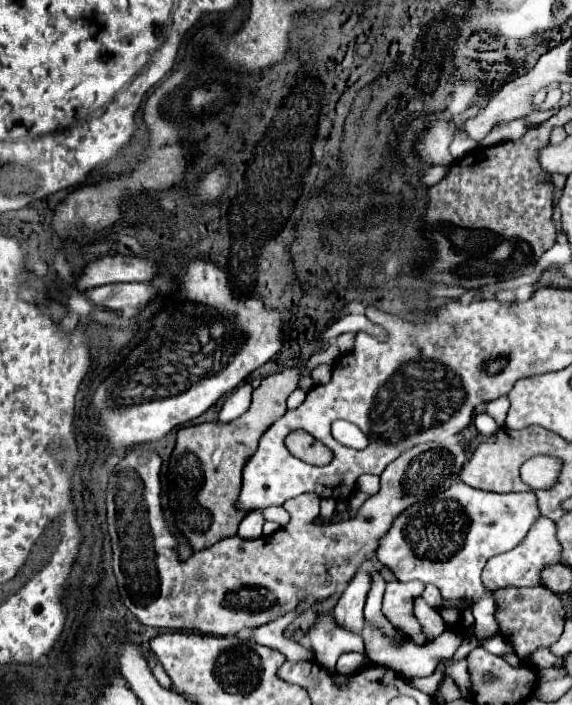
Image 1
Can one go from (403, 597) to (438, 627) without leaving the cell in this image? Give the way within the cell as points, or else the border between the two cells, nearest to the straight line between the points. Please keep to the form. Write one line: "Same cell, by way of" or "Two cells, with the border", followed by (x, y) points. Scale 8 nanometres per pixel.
Two cells, with the border (421, 597), (415, 599), (413, 611), (415, 619), (418, 619), (419, 625), (421, 625), (422, 627), (423, 633), (429, 638), (429, 640)

